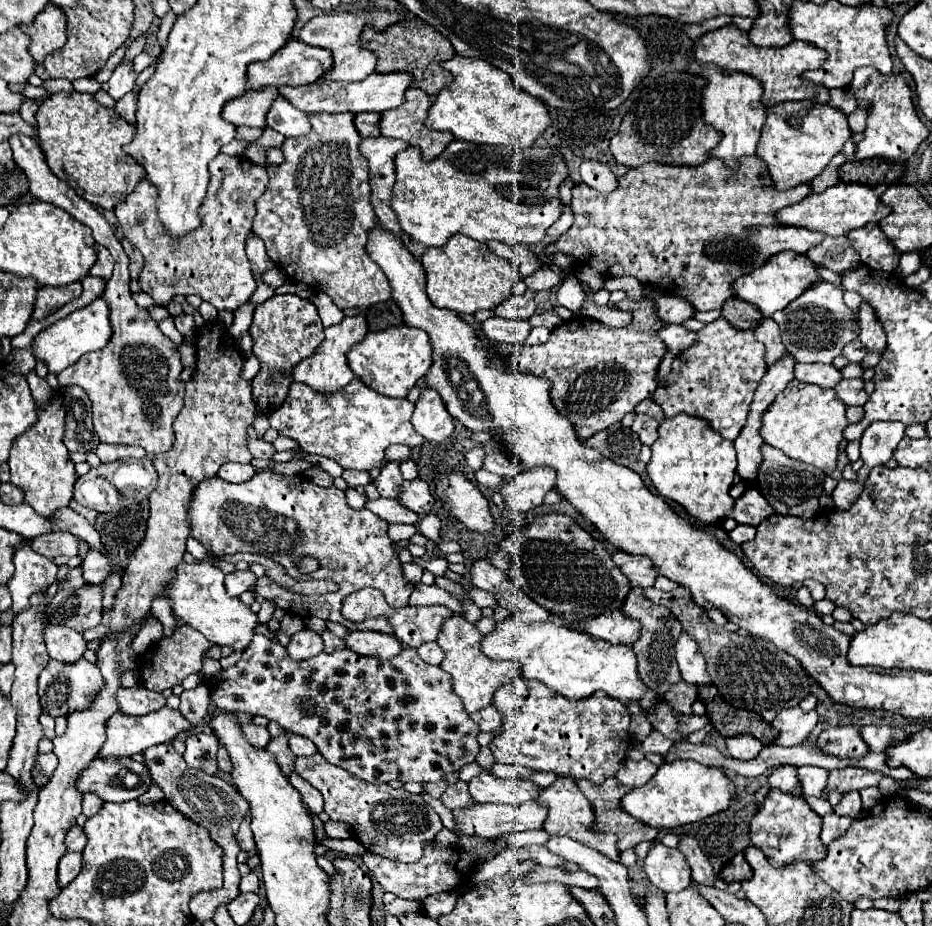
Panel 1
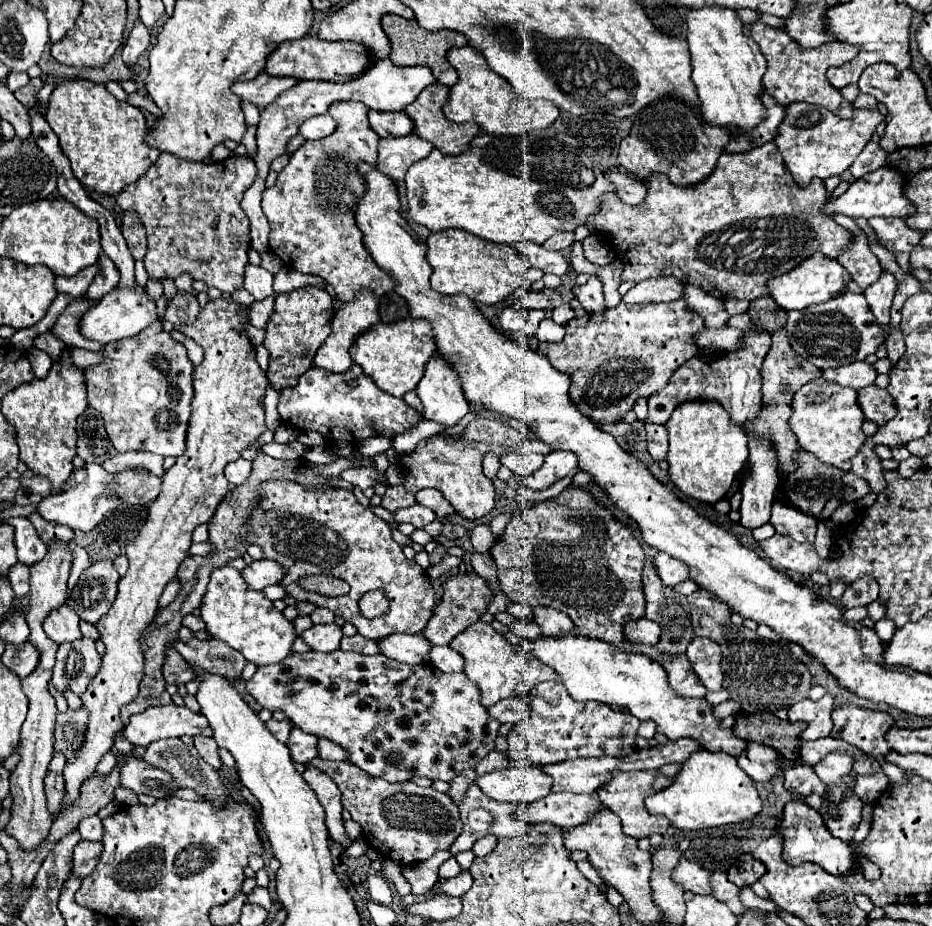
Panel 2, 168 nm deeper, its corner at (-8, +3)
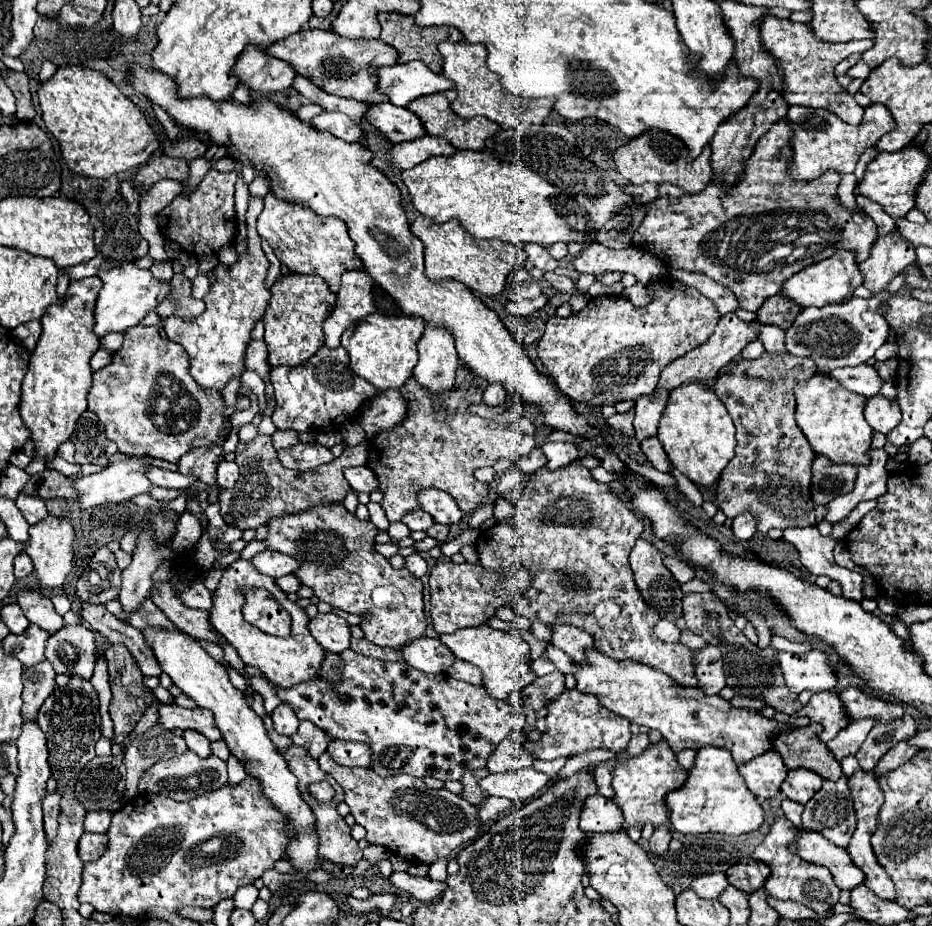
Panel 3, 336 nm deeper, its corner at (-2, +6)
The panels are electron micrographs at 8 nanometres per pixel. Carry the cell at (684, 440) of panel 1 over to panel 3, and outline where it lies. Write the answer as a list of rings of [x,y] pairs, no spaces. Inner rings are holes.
[[[689,382],[671,390],[659,420],[657,438],[663,444],[673,468],[699,486],[715,484],[735,450],[735,426],[727,408],[717,398],[715,390],[699,382]]]

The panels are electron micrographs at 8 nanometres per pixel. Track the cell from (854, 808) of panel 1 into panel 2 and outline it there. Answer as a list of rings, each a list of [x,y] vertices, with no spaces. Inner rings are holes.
[[[885,773],[855,777],[855,795],[859,795],[859,799],[861,799],[863,803],[873,805],[875,799],[879,799],[879,795],[885,791],[887,783],[889,783],[889,781],[887,781]]]

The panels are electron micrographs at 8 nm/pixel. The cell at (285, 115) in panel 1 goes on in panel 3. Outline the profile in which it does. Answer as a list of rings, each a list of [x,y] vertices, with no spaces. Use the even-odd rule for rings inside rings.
[[[321,112],[311,120],[311,124],[317,130],[331,132],[333,136],[347,140],[347,142],[361,142],[363,140],[363,128],[355,124],[347,114],[343,112]]]

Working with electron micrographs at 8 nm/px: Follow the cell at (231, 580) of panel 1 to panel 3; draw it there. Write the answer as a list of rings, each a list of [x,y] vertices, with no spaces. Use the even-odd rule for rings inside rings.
[[[265,550],[265,552],[257,554],[251,562],[261,574],[267,574],[267,576],[273,576],[273,578],[293,574],[299,568],[299,564],[293,556],[285,556],[285,554],[275,552],[275,550]]]

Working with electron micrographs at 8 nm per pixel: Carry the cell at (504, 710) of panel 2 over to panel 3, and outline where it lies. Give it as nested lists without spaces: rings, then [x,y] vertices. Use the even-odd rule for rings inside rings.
[[[555,670],[555,672],[547,674],[547,676],[537,678],[533,684],[521,688],[521,692],[511,694],[507,702],[513,708],[529,706],[533,710],[541,710],[549,702],[557,700],[557,696],[561,696],[561,692],[565,692],[565,676],[563,676],[563,672]]]

